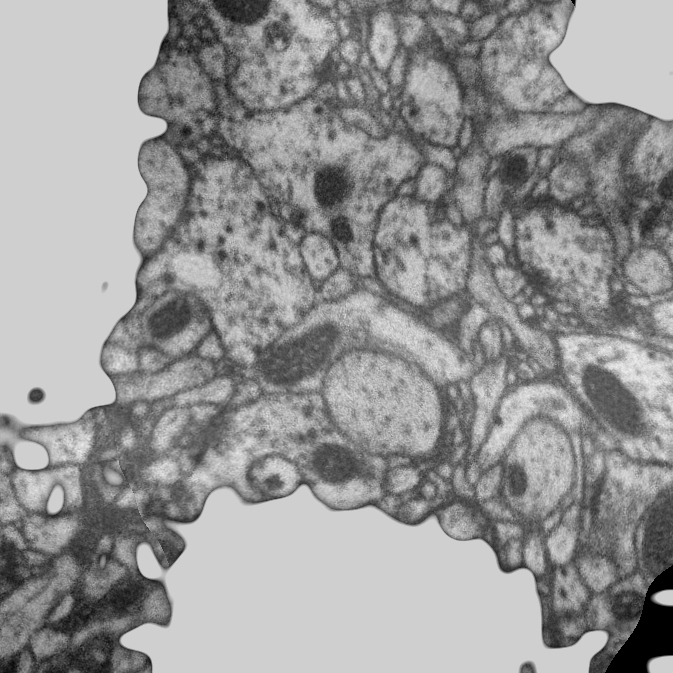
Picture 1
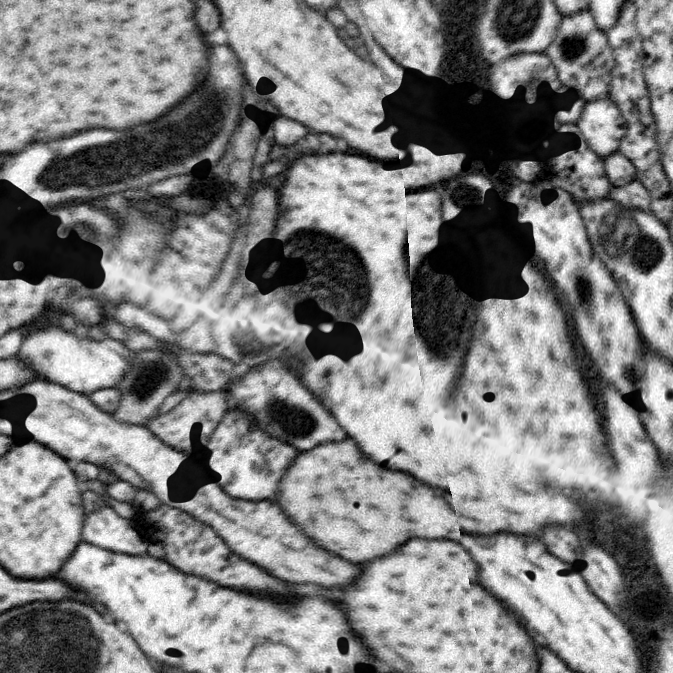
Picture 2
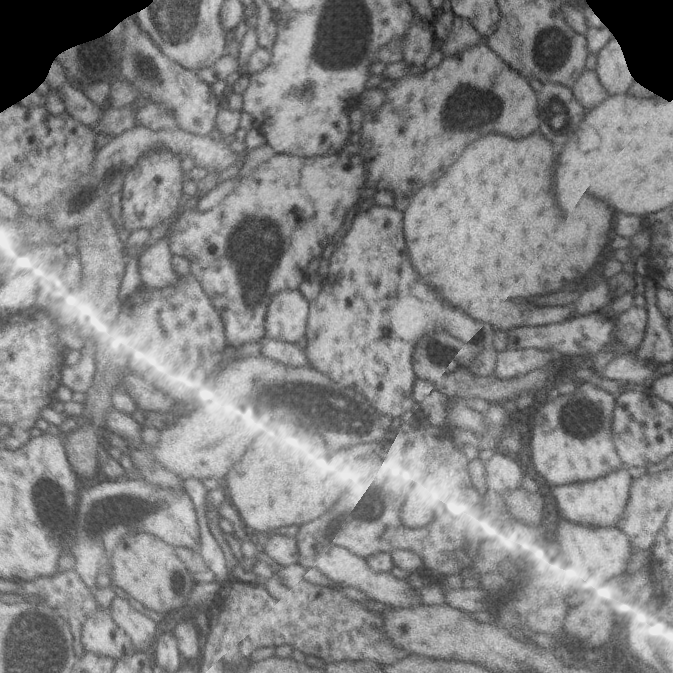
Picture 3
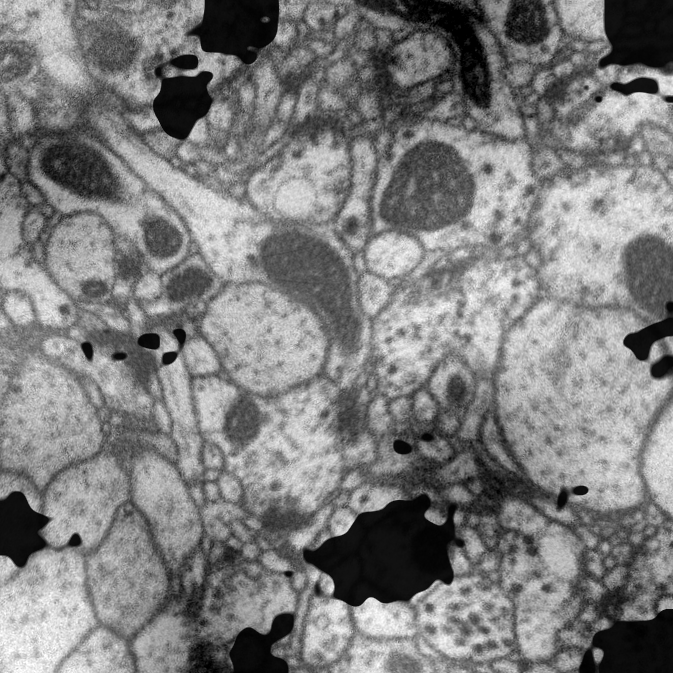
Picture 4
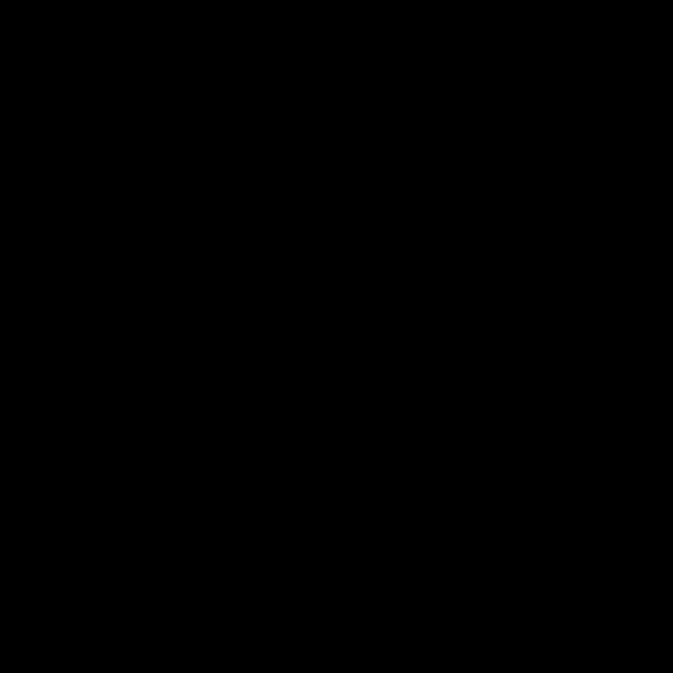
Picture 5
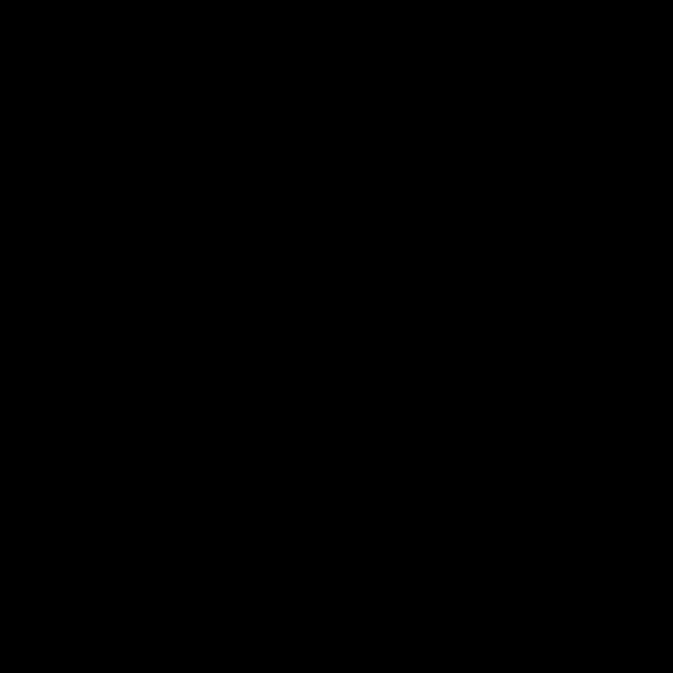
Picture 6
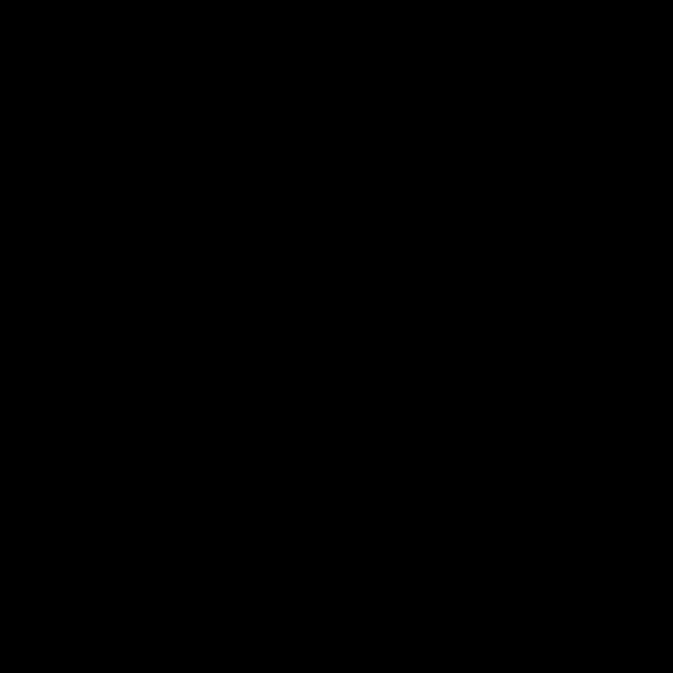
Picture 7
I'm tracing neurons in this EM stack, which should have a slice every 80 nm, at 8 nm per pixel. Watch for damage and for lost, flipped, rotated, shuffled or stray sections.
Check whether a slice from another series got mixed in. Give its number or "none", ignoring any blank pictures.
2

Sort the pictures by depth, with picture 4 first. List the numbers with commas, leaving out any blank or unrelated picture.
4, 3, 1

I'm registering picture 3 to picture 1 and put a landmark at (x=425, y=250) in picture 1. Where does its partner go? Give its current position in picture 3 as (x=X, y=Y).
(x=152, y=334)

